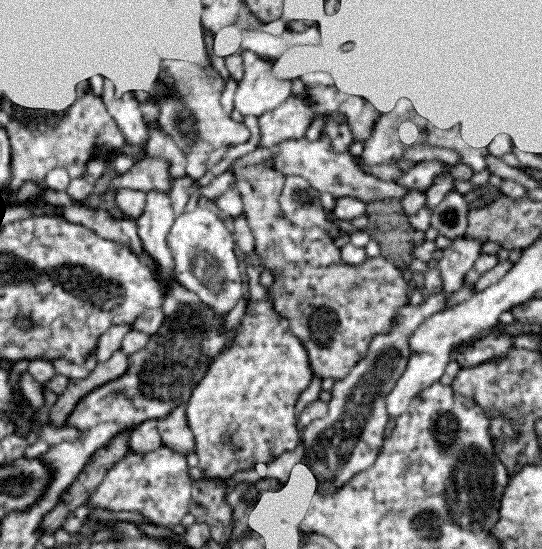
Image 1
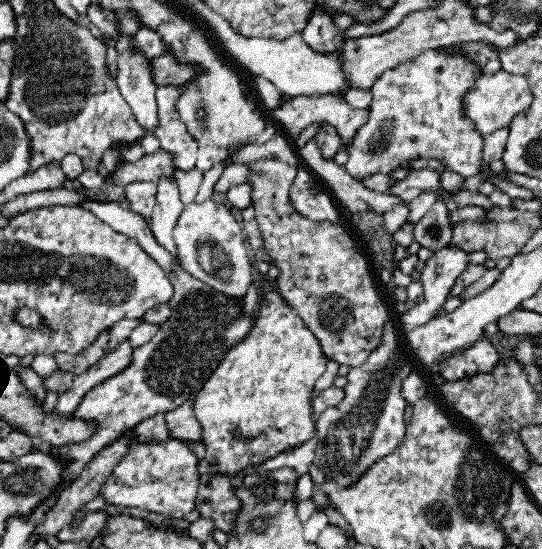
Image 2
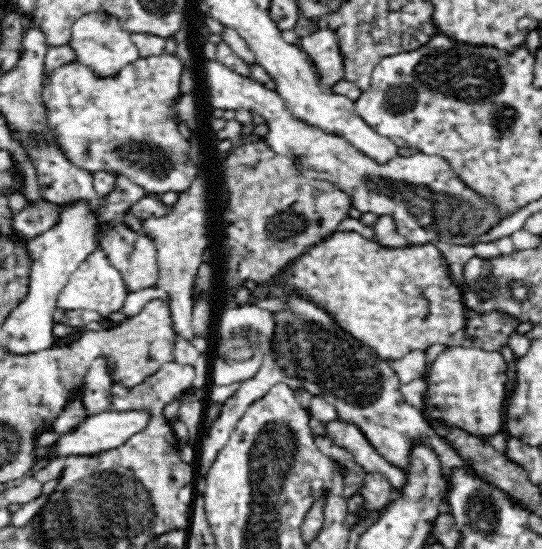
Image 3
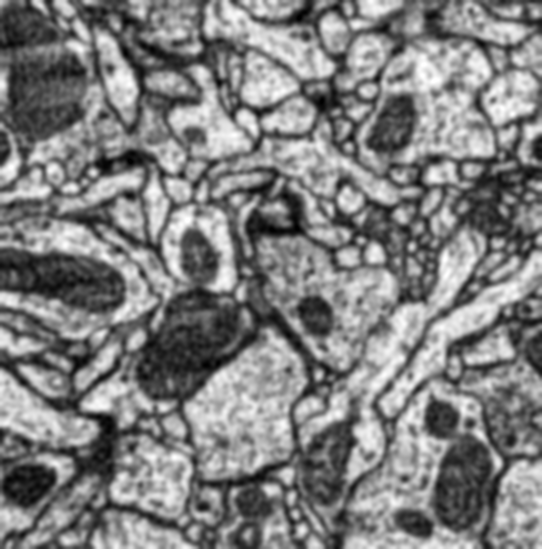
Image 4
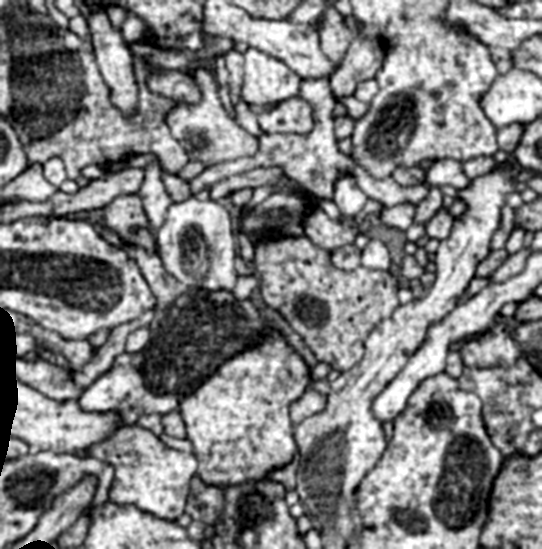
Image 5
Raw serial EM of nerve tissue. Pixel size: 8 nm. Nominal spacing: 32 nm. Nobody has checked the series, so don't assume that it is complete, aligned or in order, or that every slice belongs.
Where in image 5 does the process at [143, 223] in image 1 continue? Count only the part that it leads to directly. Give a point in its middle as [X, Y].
[156, 200]

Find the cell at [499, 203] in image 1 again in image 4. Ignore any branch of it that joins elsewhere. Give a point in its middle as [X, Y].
[528, 219]

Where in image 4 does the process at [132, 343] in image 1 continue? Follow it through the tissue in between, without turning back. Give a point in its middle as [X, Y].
[137, 339]

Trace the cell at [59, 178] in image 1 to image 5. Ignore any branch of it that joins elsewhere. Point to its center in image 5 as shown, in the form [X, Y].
[54, 170]

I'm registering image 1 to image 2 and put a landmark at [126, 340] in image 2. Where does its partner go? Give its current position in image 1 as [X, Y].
[118, 346]

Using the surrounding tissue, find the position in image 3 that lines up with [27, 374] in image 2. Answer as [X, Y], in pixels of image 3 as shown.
[369, 519]

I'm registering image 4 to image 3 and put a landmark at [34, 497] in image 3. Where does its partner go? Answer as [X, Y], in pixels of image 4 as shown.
[56, 14]

